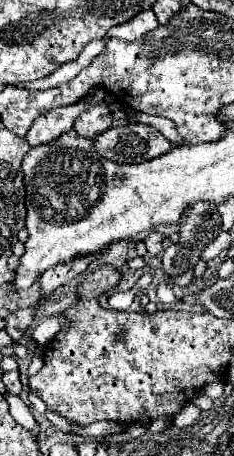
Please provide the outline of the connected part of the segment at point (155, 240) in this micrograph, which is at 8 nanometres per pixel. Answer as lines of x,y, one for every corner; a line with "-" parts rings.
150,232
150,234
144,238
144,244
146,244
148,252
158,254
158,252
162,250
162,240
164,240
164,236
162,236
160,232

